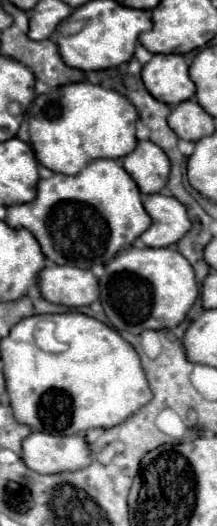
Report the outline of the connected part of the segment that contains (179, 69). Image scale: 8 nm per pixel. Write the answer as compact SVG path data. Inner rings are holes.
M154 55L142 67L142 81L152 97L168 105L188 101L196 93L182 55Z

